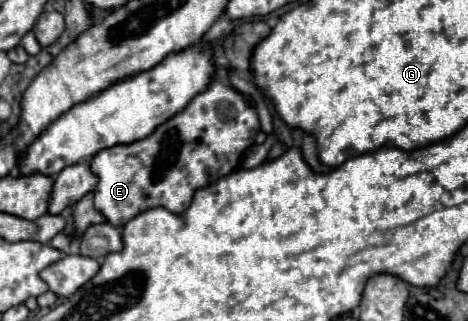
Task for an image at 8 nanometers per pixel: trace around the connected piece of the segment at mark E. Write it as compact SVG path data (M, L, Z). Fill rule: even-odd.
M212 81L206 87L206 91L198 93L180 113L170 117L166 123L158 125L148 137L134 141L126 147L120 145L120 147L104 149L92 159L90 169L98 179L96 189L94 189L94 207L114 227L122 227L132 217L154 207L164 207L176 215L182 215L188 209L192 201L192 193L196 189L210 185L212 181L232 173L240 165L240 159L244 157L246 149L254 145L258 131L260 131L258 115L244 101L244 97L238 91L234 91L230 85Z

